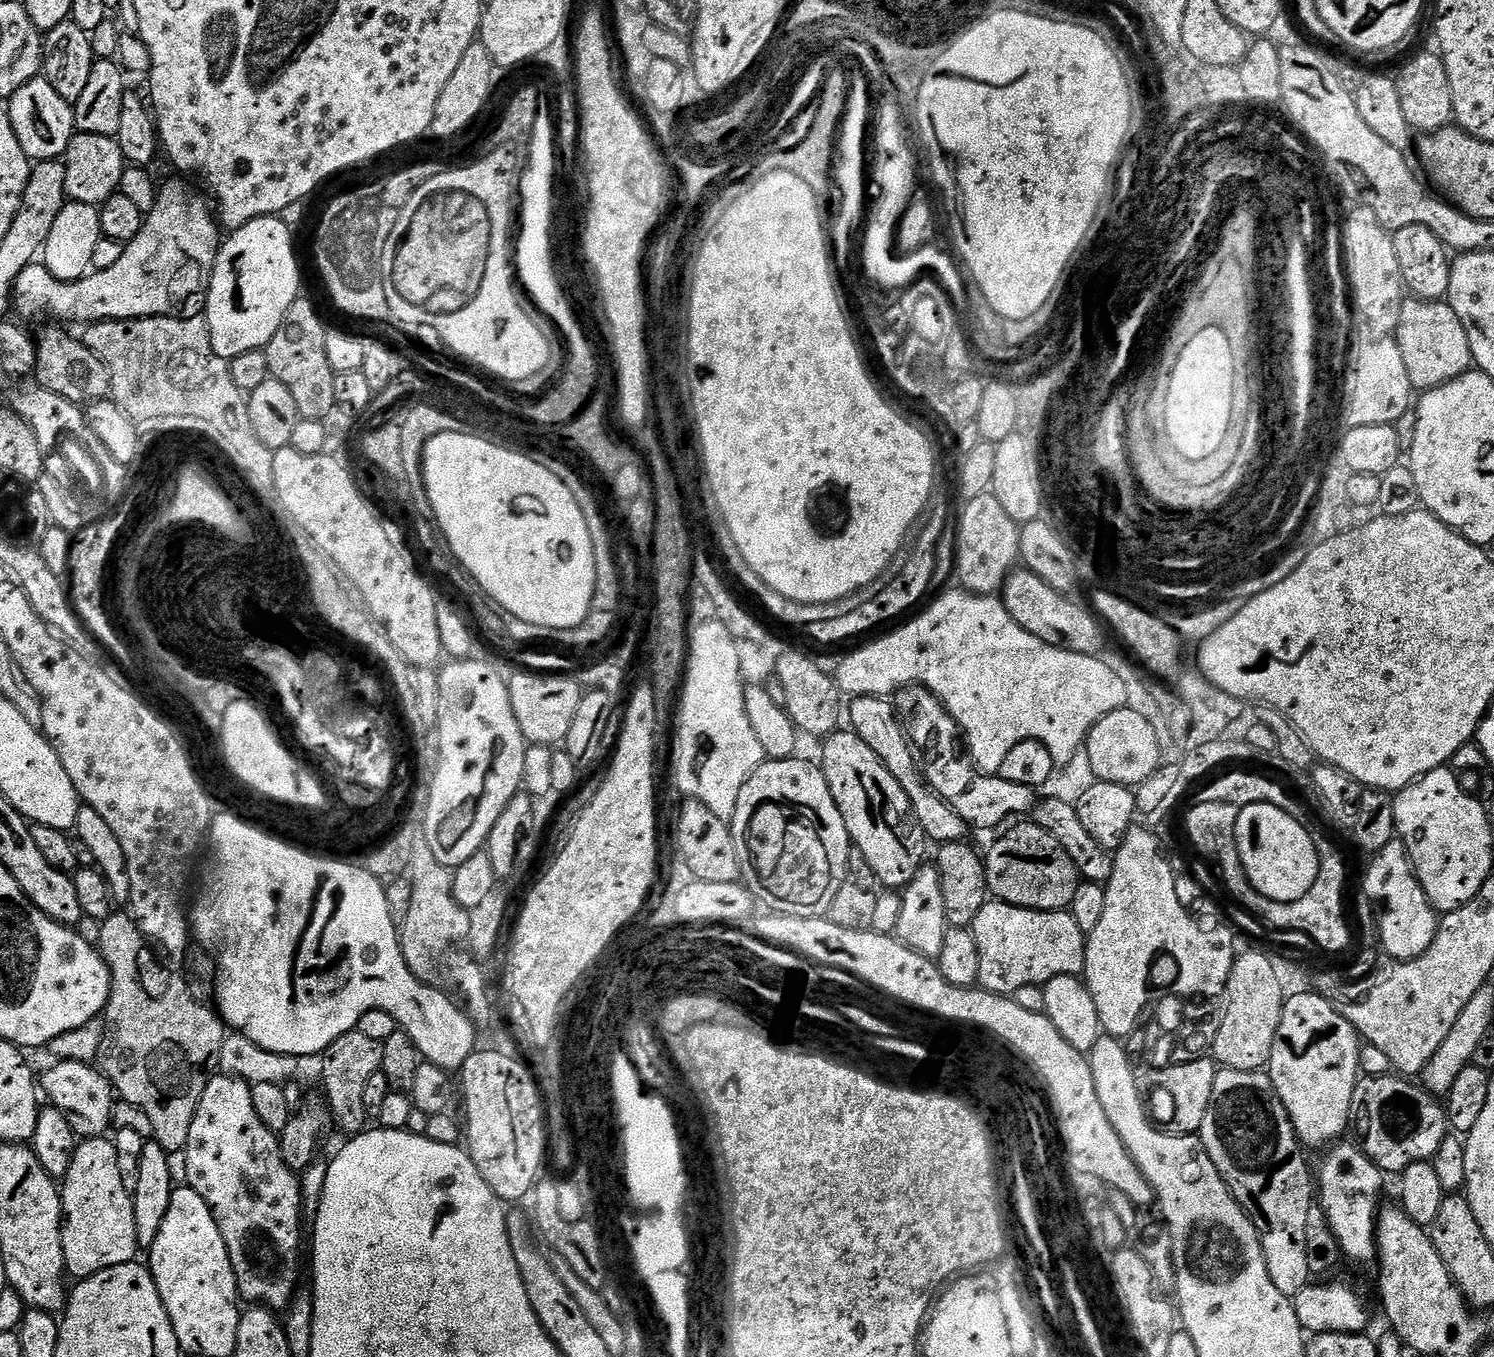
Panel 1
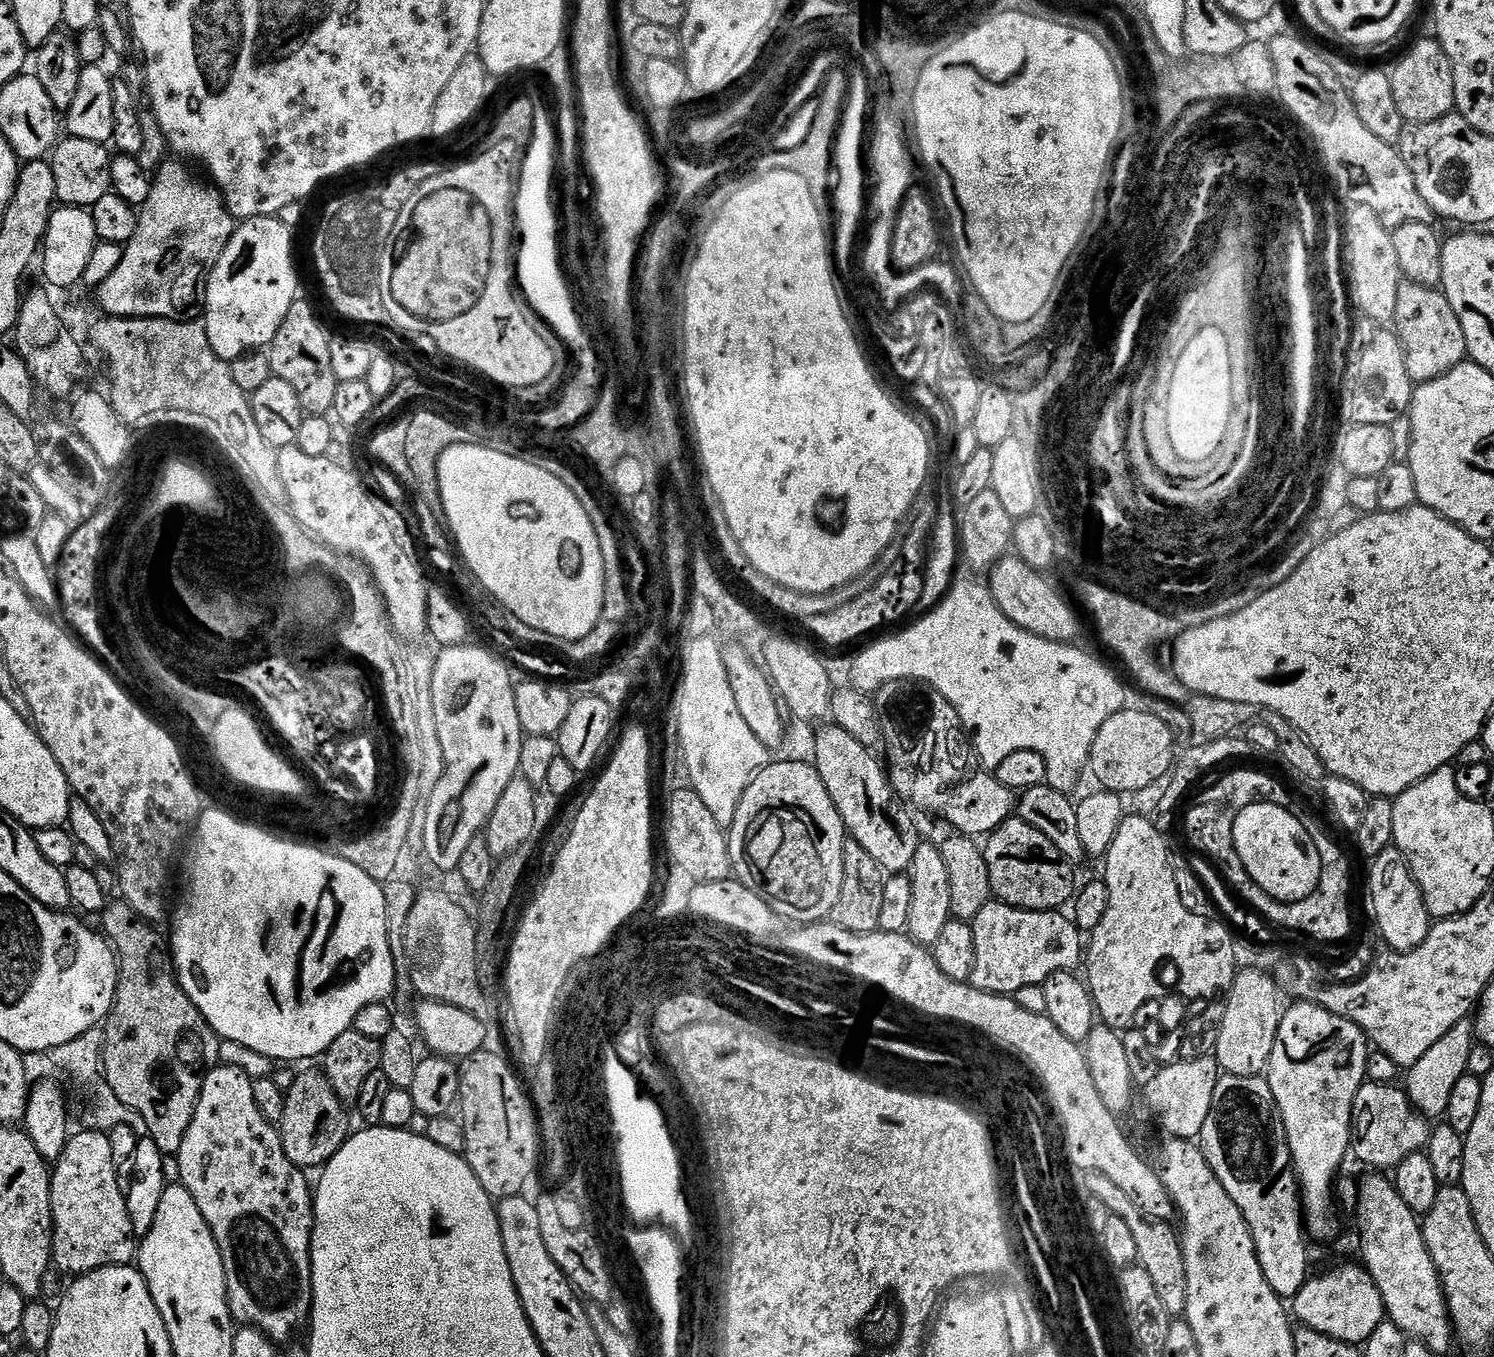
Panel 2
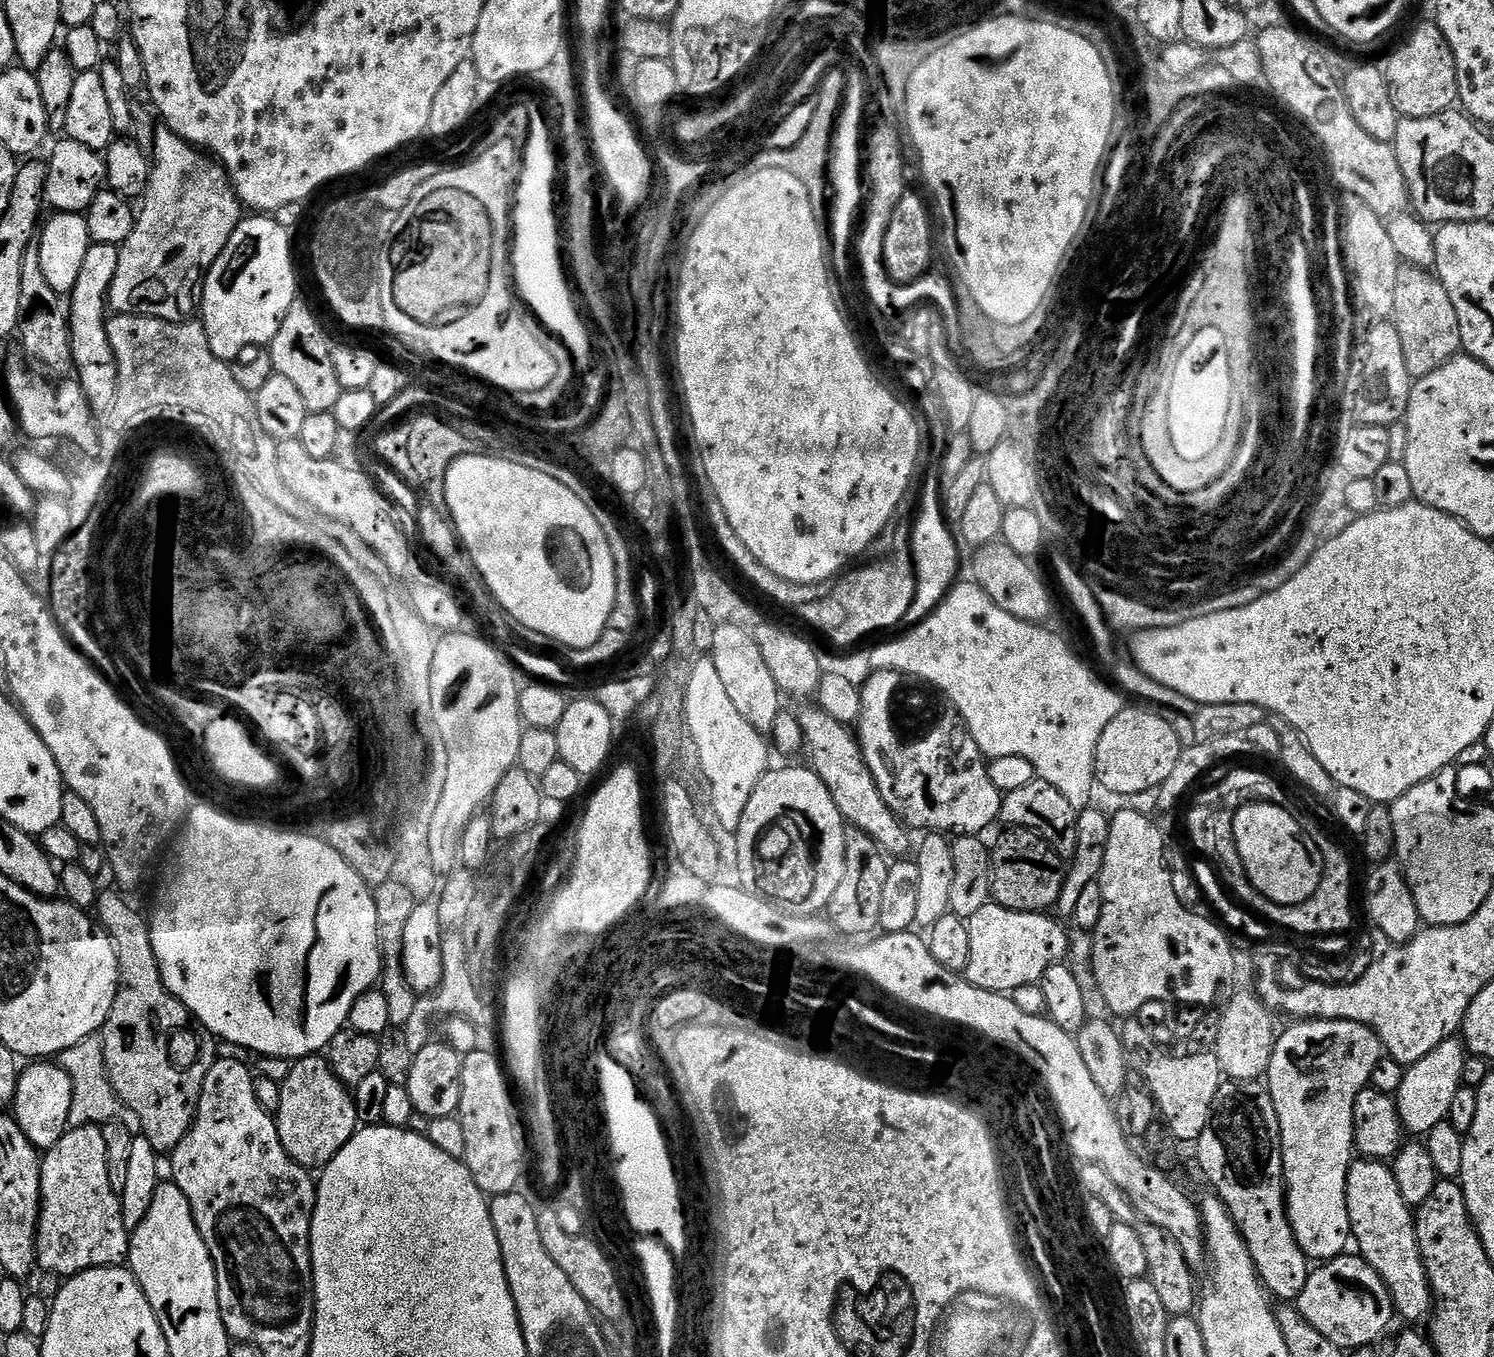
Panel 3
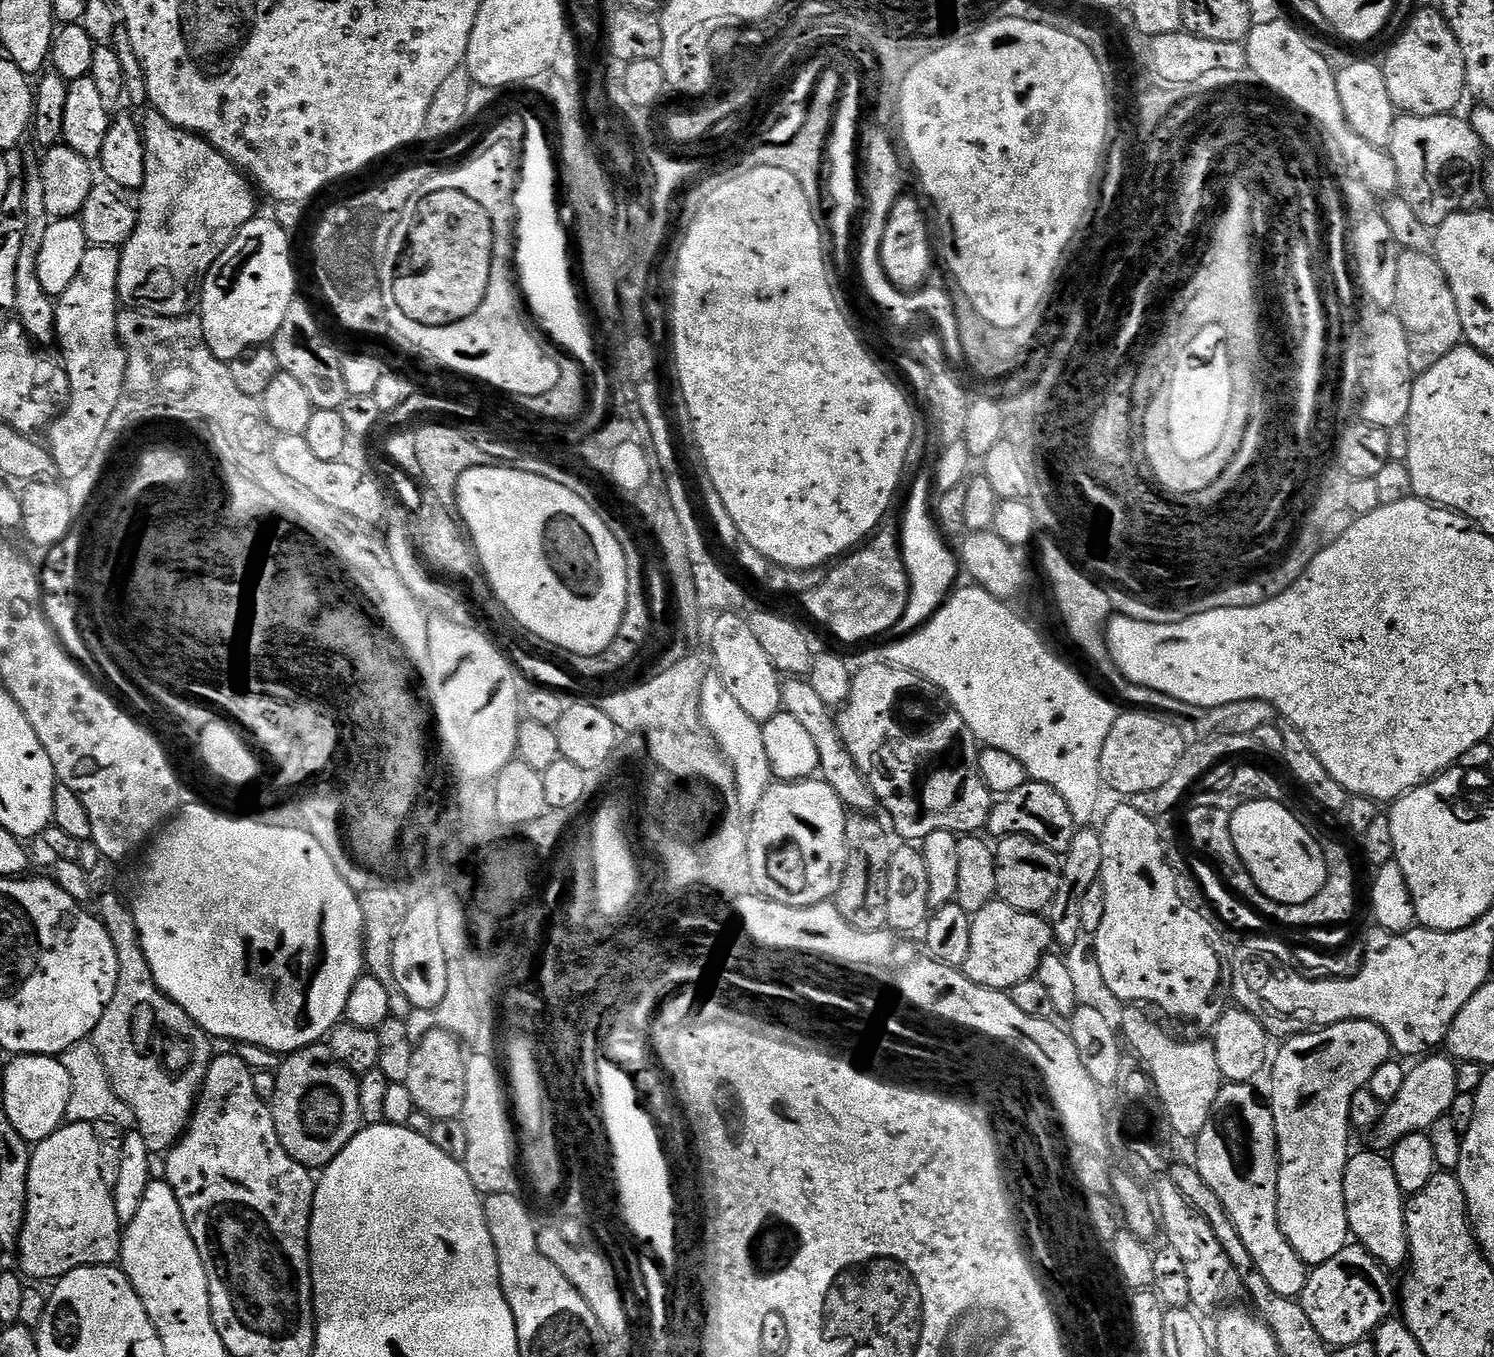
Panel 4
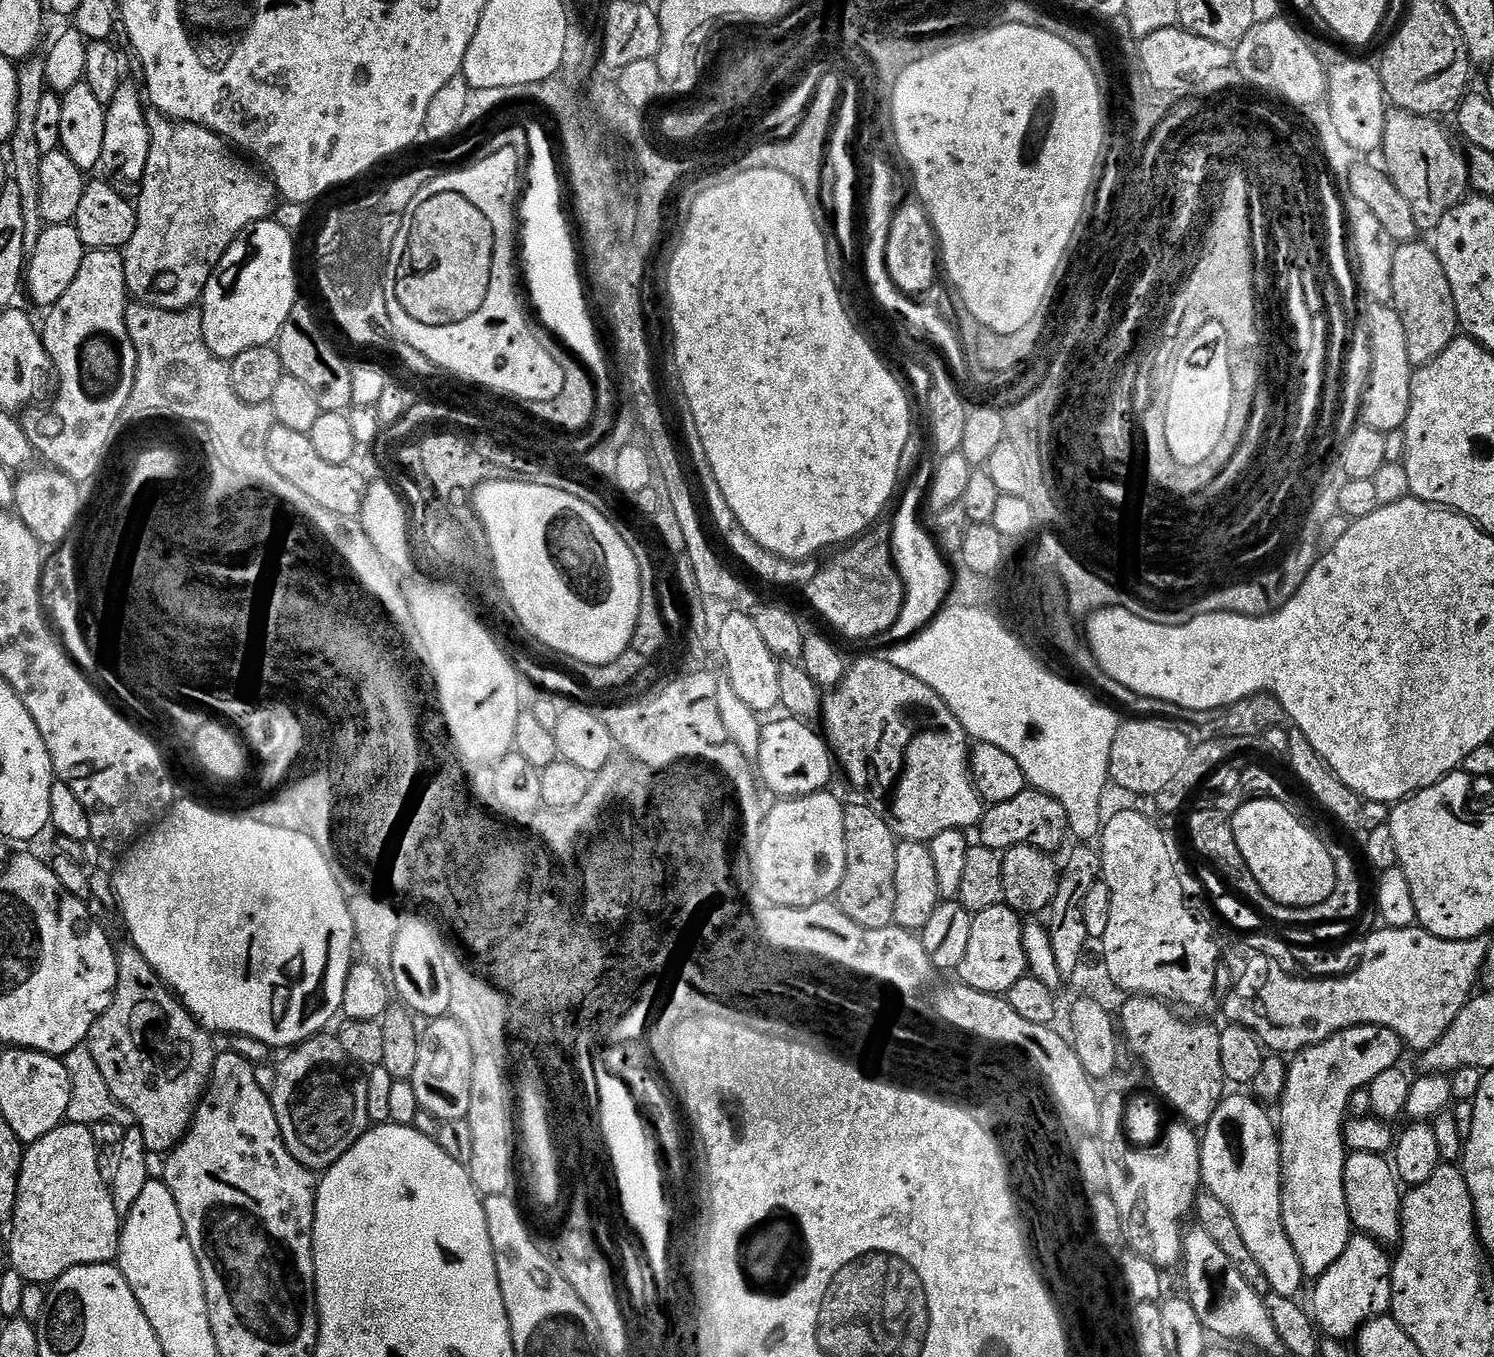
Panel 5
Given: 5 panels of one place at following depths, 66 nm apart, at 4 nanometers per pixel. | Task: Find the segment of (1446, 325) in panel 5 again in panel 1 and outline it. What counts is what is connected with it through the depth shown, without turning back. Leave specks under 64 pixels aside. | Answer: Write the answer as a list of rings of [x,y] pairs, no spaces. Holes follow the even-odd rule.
[[[1405,299],[1394,335],[1402,350],[1406,375],[1417,393],[1423,394],[1442,386],[1473,367],[1470,338],[1466,338],[1466,330],[1462,322],[1458,322],[1458,314],[1454,314],[1447,302]]]

